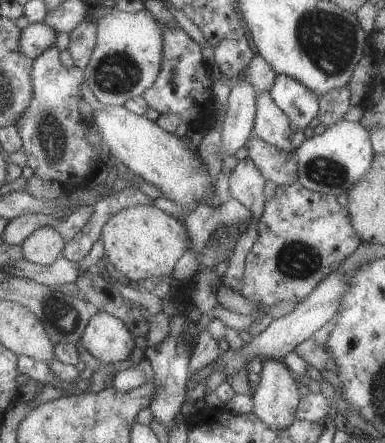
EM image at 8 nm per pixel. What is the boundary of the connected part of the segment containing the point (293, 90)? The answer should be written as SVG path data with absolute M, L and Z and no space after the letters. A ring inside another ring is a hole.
M278 74L274 78L269 94L274 104L288 118L292 133L302 132L306 126L314 125L320 111L319 97L306 89L304 84Z

